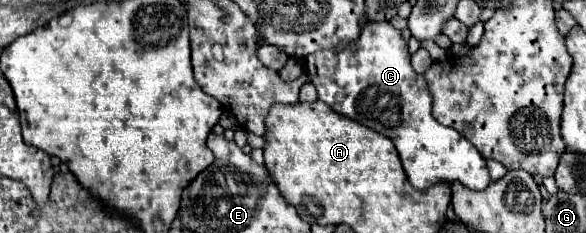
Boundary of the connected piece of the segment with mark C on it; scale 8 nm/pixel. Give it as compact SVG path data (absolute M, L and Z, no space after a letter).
M368 21L368 25L364 25L364 29L358 37L358 43L348 45L340 53L322 49L322 51L308 55L306 69L312 79L312 85L318 91L320 101L330 105L336 113L346 115L346 117L382 133L384 137L392 139L394 147L398 149L406 177L414 189L428 189L436 183L454 183L454 181L458 181L464 187L474 189L474 191L484 191L490 185L488 165L486 165L486 159L480 155L480 151L474 149L470 145L470 141L464 139L458 131L440 125L432 117L432 97L430 97L428 85L426 85L424 77L412 69L408 45L402 39L402 33L398 29L394 29L388 21Z

